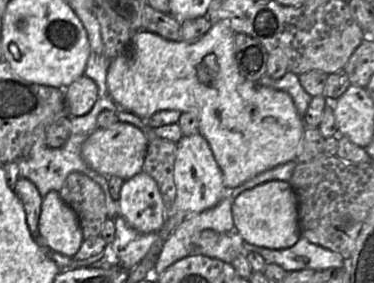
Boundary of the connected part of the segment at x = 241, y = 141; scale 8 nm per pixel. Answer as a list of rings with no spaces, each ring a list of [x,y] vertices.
[[[228,22],[213,23],[208,32],[196,41],[167,40],[153,32],[139,30],[136,31],[132,36],[129,51],[122,53],[116,58],[110,60],[106,75],[108,93],[118,104],[120,109],[130,111],[144,121],[154,113],[161,110],[177,110],[181,112],[192,112],[195,114],[199,119],[200,134],[209,143],[214,158],[222,171],[223,183],[226,190],[233,190],[235,187],[266,170],[274,168],[280,164],[296,160],[298,154],[300,153],[300,145],[306,128],[303,119],[298,114],[292,97],[288,93],[260,85],[259,83],[248,81],[241,75],[235,58],[235,34],[236,33],[231,29]]]

